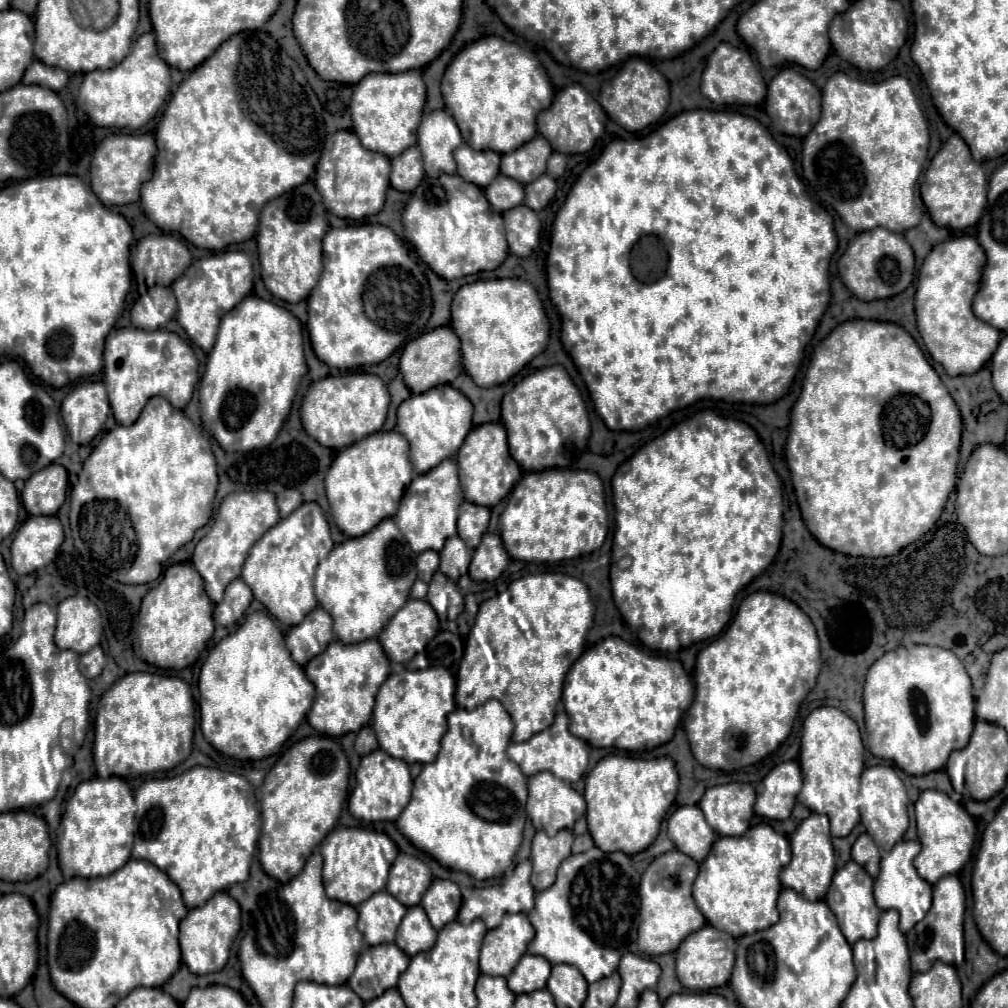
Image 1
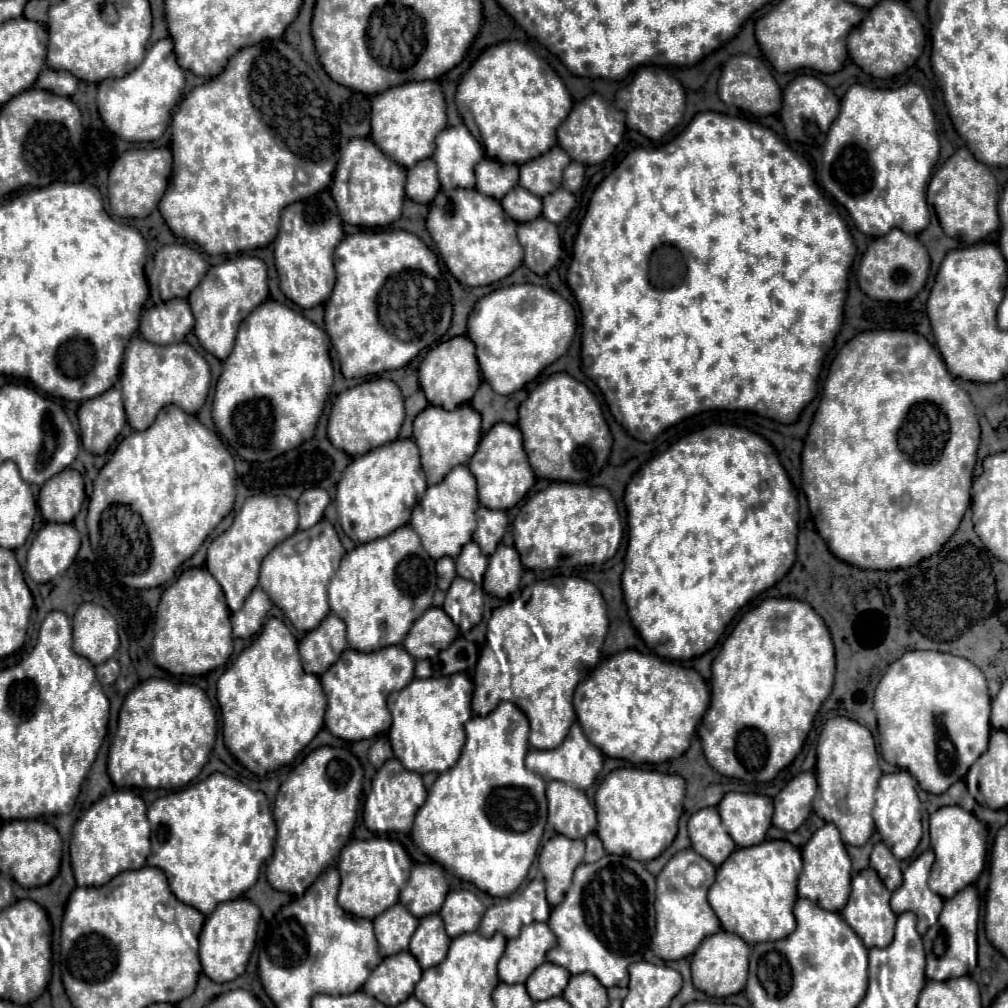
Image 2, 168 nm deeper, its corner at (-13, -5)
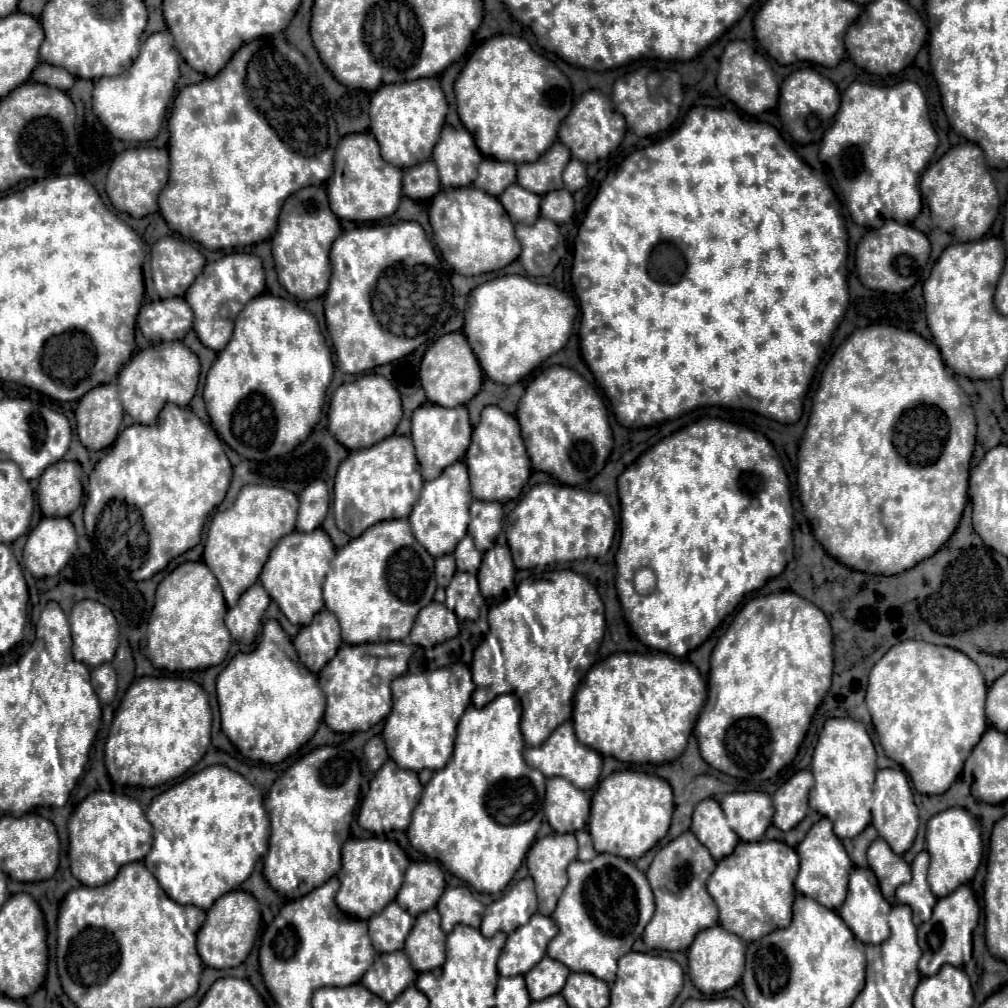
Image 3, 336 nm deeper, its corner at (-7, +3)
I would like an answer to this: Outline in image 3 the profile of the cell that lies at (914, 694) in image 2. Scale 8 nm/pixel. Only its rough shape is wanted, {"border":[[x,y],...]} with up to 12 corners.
{"border":[[920,640],[872,666],[866,706],[914,788],[944,794],[988,724],[986,682]]}

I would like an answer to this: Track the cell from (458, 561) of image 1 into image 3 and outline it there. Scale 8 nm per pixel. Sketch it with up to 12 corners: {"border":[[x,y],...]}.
{"border":[[464,536],[454,550],[460,572],[476,574],[482,552]]}

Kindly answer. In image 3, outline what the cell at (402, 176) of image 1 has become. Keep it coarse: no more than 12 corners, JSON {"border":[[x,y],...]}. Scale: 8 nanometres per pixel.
{"border":[[430,160],[404,170],[404,196],[424,202],[440,192]]}

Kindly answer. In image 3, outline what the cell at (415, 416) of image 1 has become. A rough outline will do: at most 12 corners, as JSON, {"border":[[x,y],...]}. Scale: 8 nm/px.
{"border":[[426,402],[412,414],[424,480],[464,458],[466,406]]}

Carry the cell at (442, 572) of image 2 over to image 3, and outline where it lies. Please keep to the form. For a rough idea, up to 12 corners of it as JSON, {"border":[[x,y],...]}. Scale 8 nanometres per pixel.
{"border":[[452,554],[436,558],[438,586],[446,588],[456,572]]}

